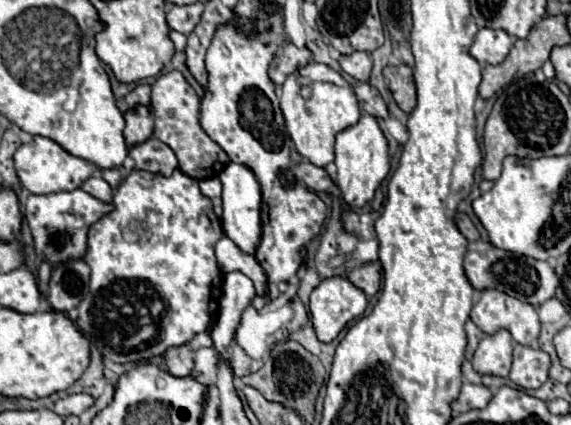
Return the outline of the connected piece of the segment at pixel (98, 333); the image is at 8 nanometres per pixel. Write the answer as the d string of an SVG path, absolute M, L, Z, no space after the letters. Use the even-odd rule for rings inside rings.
M180 168L172 176L132 170L114 190L112 206L114 210L104 214L88 230L84 260L92 270L92 280L88 296L78 306L76 324L106 360L130 364L160 356L166 348L186 344L196 334L210 330L212 306L216 312L222 294L222 270L214 256L214 244L224 232L210 198Z

